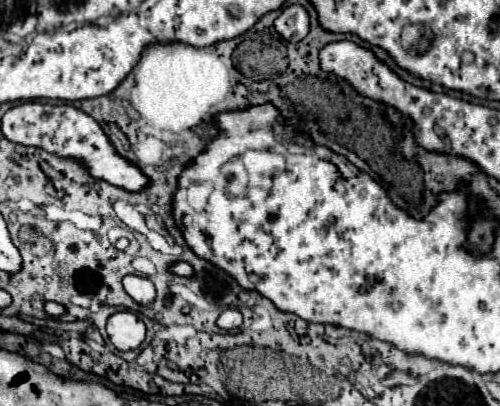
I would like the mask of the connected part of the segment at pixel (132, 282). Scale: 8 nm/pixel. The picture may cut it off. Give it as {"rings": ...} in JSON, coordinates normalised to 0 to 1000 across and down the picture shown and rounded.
{"rings":[[[252,677],[252,707],[248,717],[280,751],[300,751],[312,732],[312,712],[308,697],[292,682],[276,682],[276,677]]]}

